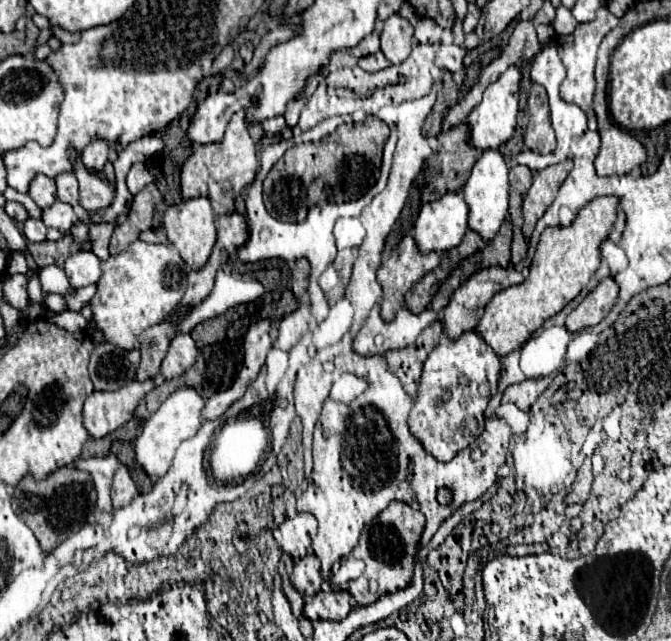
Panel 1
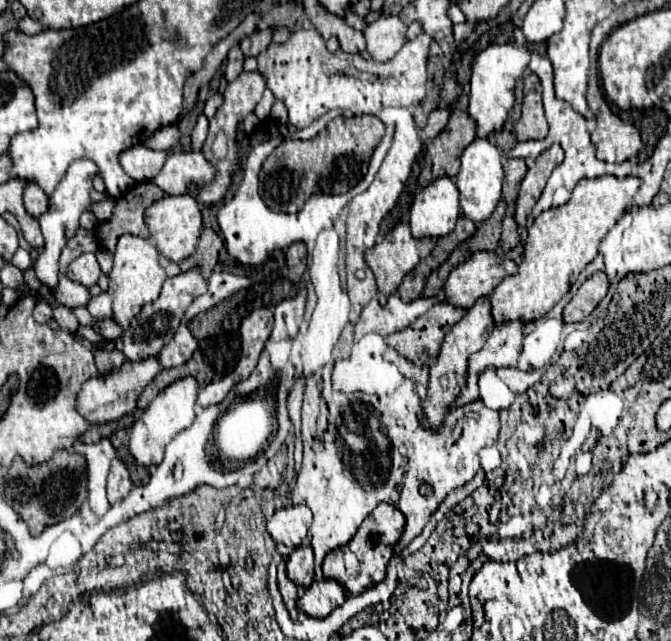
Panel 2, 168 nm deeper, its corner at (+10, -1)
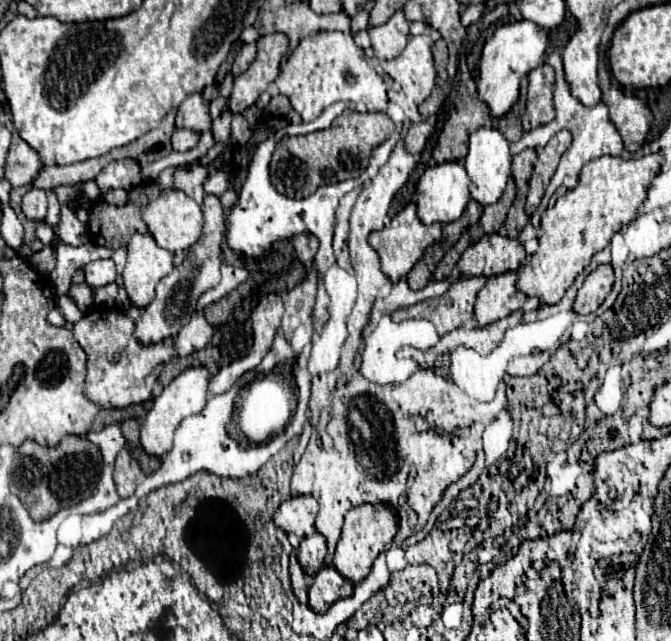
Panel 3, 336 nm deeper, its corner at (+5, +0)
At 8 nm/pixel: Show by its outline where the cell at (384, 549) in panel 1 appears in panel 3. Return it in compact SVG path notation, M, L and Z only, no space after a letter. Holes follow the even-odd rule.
M364 503L364 505L358 505L354 509L350 509L344 517L344 527L342 527L342 537L336 545L336 553L334 553L334 567L338 569L338 573L346 579L350 579L352 583L360 583L374 559L378 557L378 553L382 553L384 545L390 543L394 539L398 531L398 525L396 525L396 515L394 515L394 509L386 503Z

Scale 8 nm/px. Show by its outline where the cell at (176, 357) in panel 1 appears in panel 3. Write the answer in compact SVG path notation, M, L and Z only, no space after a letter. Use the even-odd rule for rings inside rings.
M196 311L194 317L180 329L176 335L176 353L186 357L194 351L204 349L214 335L214 325L210 325L202 311Z

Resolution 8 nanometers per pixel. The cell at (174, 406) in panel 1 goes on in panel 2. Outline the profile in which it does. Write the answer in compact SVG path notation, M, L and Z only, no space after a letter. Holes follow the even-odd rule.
M187 376L187 378L177 380L173 386L167 386L165 390L161 390L161 394L157 394L157 398L145 408L145 412L141 414L141 418L133 424L129 432L129 452L133 454L139 466L149 468L149 466L161 464L165 446L171 442L171 438L193 424L195 398L197 398L197 382L195 378Z

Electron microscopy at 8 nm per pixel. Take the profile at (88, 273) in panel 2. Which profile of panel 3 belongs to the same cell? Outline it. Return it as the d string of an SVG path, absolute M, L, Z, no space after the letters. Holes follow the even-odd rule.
M100 259L100 261L92 261L84 265L84 273L86 273L86 283L92 289L96 289L116 279L116 265L112 259Z

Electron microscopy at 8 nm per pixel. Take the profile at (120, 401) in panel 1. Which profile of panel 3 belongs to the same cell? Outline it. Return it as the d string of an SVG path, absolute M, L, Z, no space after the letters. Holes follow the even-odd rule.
M96 307L90 313L86 313L80 321L74 323L72 333L80 347L88 355L88 377L86 377L86 397L94 403L98 403L104 409L122 409L134 403L144 403L152 397L152 387L160 375L160 369L164 363L168 363L174 357L174 337L162 339L160 343L144 345L134 337L134 321L116 307ZM114 355L120 355L118 361L114 361Z

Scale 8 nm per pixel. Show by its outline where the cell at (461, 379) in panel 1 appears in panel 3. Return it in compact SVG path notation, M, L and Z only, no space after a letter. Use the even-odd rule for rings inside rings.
M518 271L500 273L488 279L484 289L478 293L476 301L478 325L494 323L524 305L528 297L524 293L518 293L516 281L518 281Z

